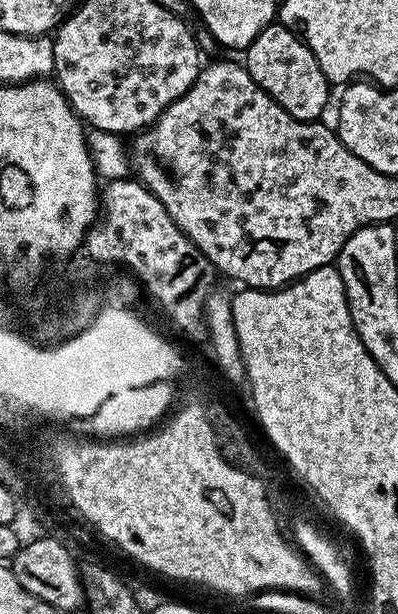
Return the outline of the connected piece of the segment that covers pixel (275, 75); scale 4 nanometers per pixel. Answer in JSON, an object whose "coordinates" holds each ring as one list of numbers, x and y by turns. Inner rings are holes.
{"coordinates":[[272,23,264,27,253,39,253,43,245,50,245,68,251,73,252,79,278,103,286,113,293,115,298,121,319,121,327,109,327,100,333,92,325,71,321,71,321,63,313,55,307,42,294,29,286,29,282,23]]}

